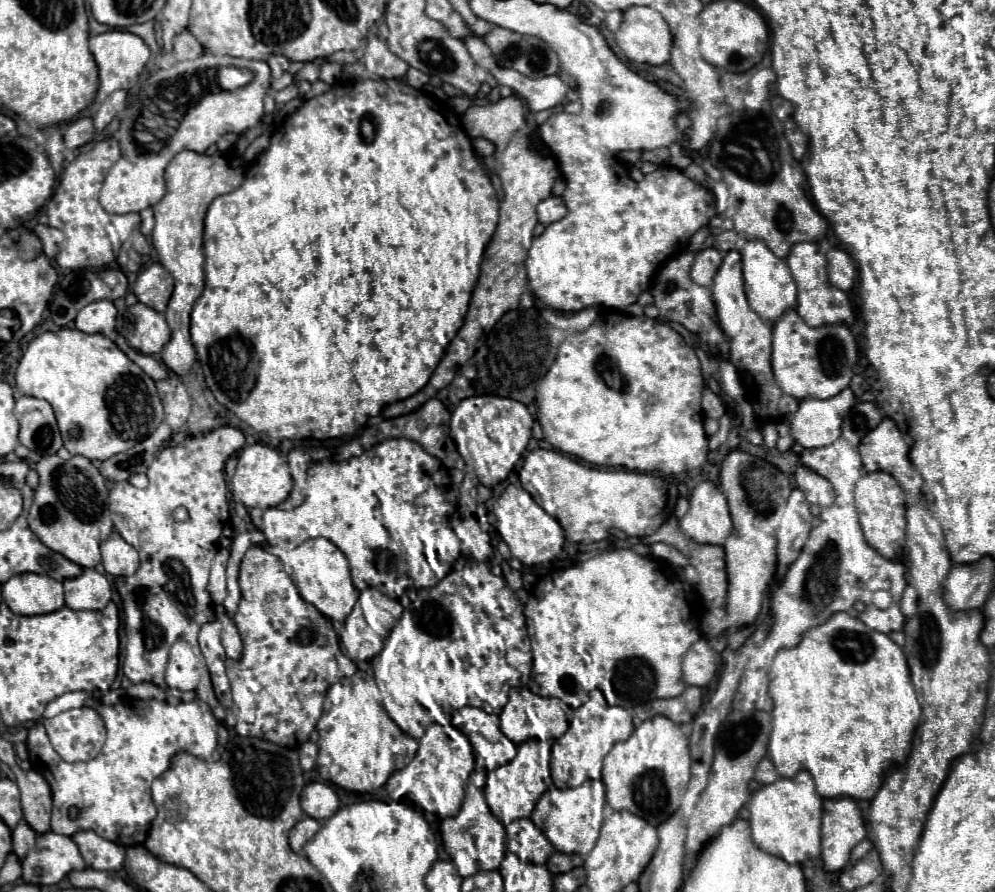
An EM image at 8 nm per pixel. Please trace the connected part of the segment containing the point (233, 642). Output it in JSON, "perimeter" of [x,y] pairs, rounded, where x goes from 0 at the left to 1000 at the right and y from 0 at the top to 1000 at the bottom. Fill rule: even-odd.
{"perimeter":[[[223,680],[219,683],[219,696],[223,698],[223,710],[221,710],[221,714],[223,714],[223,723],[225,723],[225,728],[227,728],[227,734],[229,734],[231,739],[239,741],[241,734],[243,734],[243,716],[241,716],[241,710],[239,710],[235,696],[229,694],[229,692],[225,692],[225,683],[223,683]]]}

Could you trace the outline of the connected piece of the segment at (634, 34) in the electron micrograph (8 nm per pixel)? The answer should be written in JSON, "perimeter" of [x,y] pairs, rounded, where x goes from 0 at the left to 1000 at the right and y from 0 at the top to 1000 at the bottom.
{"perimeter":[[[647,8],[629,10],[627,24],[617,41],[633,71],[667,73],[673,66],[675,39],[663,15],[647,15]]]}

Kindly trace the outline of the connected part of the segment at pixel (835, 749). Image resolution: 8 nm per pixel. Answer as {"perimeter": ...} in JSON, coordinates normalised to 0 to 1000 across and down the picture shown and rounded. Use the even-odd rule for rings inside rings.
{"perimeter":[[[838,687],[828,701],[810,707],[804,723],[784,728],[776,741],[772,761],[778,786],[772,844],[784,871],[812,864],[826,896],[876,896],[886,882],[890,867],[911,855],[927,795],[915,763],[911,737],[892,712],[872,705],[852,687]]]}

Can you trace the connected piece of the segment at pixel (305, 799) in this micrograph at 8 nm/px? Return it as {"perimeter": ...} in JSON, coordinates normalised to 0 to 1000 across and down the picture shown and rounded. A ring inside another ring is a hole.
{"perimeter":[[[315,876],[304,885],[302,902],[310,916],[326,920],[340,907],[340,891],[332,879]]]}

